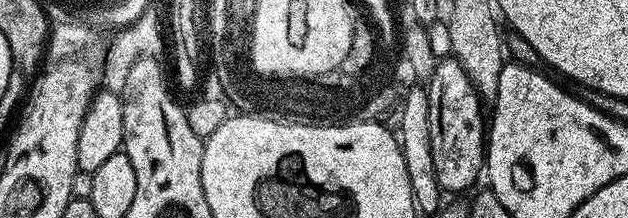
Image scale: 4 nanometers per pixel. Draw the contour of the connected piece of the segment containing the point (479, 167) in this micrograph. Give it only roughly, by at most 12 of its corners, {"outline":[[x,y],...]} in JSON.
{"outline":[[454,58],[425,87],[444,193],[485,168],[484,105]]}

